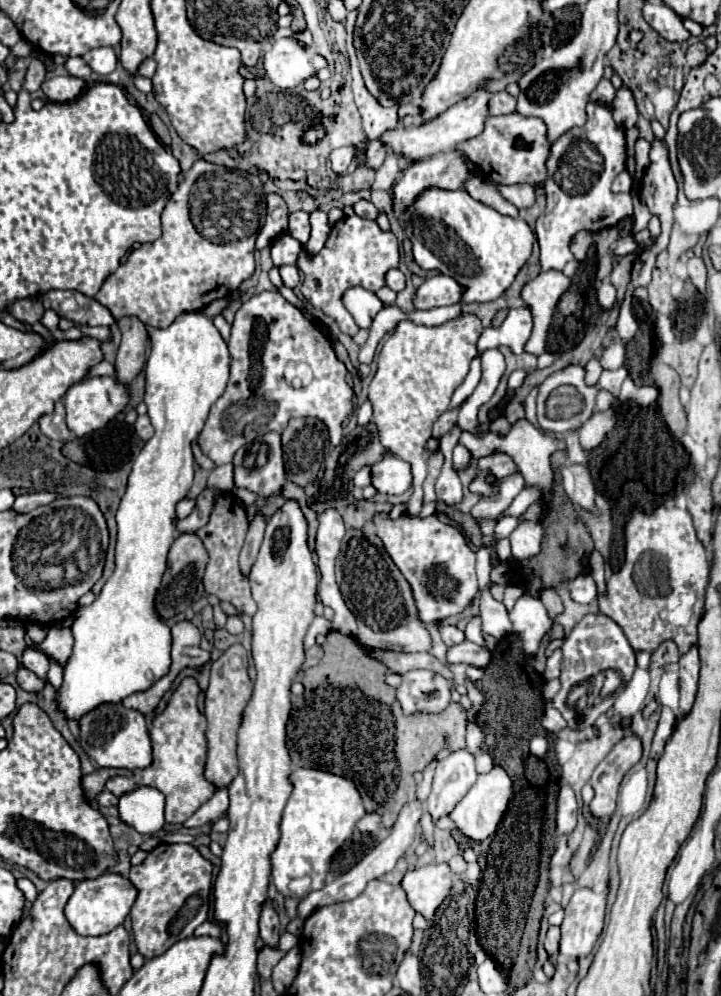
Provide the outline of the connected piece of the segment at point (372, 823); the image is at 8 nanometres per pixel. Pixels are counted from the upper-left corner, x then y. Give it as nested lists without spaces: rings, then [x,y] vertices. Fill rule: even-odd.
[[[366,814],[360,822],[358,822],[358,830],[360,832],[376,832],[380,828],[380,816],[378,814]]]

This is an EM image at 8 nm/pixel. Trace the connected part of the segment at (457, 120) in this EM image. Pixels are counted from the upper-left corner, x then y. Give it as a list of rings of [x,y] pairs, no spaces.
[[[486,86],[478,88],[474,94],[470,94],[468,98],[464,98],[462,102],[450,106],[444,114],[436,116],[430,122],[422,122],[422,124],[414,124],[412,128],[398,128],[398,130],[388,130],[386,134],[382,134],[382,142],[394,150],[394,152],[402,152],[404,156],[410,156],[414,160],[424,160],[430,158],[434,154],[440,152],[448,152],[452,150],[458,142],[464,142],[468,138],[478,136],[484,130],[484,120],[488,116],[488,102],[490,102],[490,92]]]

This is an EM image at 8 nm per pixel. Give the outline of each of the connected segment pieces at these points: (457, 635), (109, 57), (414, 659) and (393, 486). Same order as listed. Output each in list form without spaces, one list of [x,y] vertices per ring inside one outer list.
[[[436,622],[438,630],[440,630],[440,636],[444,640],[446,646],[454,646],[454,644],[460,644],[464,640],[464,632],[458,630],[456,626],[452,624],[446,624],[446,622]]]
[[[94,48],[88,54],[84,54],[82,58],[96,74],[110,74],[110,72],[114,72],[114,68],[118,64],[118,58],[112,48]]]
[[[370,650],[370,654],[374,654],[374,658],[378,658],[378,662],[382,662],[388,670],[396,672],[396,674],[406,674],[410,670],[416,668],[428,668],[434,670],[438,674],[442,674],[446,680],[452,680],[452,672],[448,670],[448,666],[444,662],[438,662],[432,654],[424,652],[424,654],[404,654],[404,652],[392,652],[392,650]]]
[[[384,456],[372,466],[372,486],[380,494],[404,494],[412,488],[412,468],[406,460]]]

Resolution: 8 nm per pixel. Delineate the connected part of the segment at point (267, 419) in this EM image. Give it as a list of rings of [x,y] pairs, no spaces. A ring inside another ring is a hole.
[[[278,290],[254,294],[248,302],[240,306],[232,322],[232,336],[228,340],[230,350],[230,380],[224,394],[212,406],[208,420],[198,436],[200,450],[212,458],[216,464],[232,462],[238,448],[252,442],[254,438],[266,432],[282,432],[290,418],[312,416],[322,420],[328,426],[330,442],[334,446],[342,440],[342,422],[354,410],[352,406],[352,388],[346,382],[346,366],[336,358],[334,348],[326,336]],[[292,368],[292,376],[286,376],[286,370]]]

